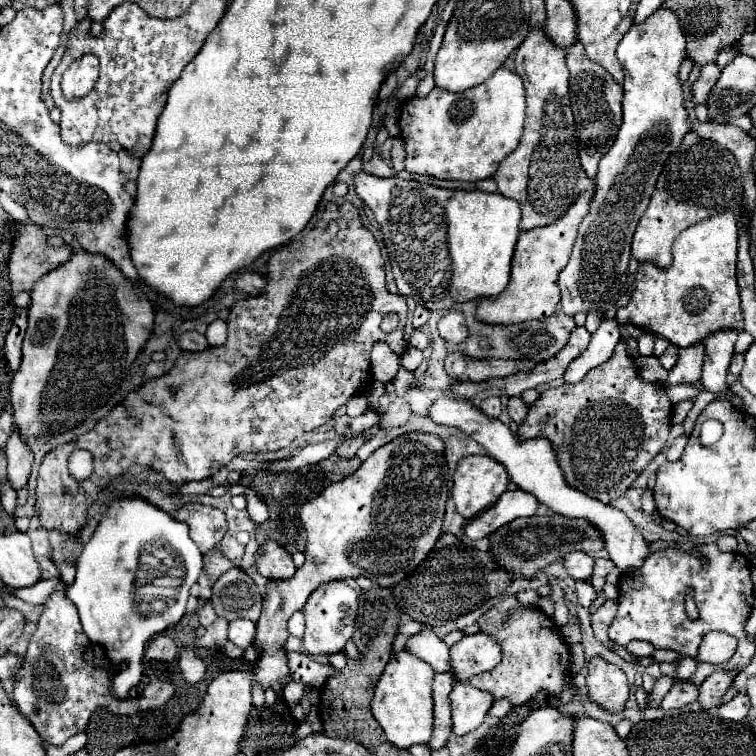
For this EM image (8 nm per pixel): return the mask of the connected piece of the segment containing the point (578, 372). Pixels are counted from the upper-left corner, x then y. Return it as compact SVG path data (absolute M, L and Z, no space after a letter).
M603 320L599 330L593 334L593 338L589 342L589 350L585 350L577 360L573 360L569 364L569 368L565 370L563 382L565 384L579 382L593 366L603 364L613 354L619 338L621 338L621 334L619 334L617 320Z

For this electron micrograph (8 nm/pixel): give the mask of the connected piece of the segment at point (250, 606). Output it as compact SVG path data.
M231 568L213 584L211 604L219 618L233 622L237 618L247 618L257 622L263 606L263 596L257 584L241 568Z

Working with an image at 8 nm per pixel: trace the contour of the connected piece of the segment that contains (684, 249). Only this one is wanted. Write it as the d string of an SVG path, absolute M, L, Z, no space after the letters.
M723 212L691 226L675 240L673 262L667 270L639 264L635 290L629 304L617 308L617 320L645 326L675 346L693 346L719 330L741 330L743 308L735 276L738 237L733 212Z

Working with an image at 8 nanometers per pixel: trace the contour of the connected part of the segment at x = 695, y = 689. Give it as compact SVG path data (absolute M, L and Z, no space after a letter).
M675 678L671 690L665 694L661 706L665 710L671 710L671 708L681 708L685 704L691 704L695 702L699 696L699 686L695 686L693 682L689 680L681 680L681 678Z

